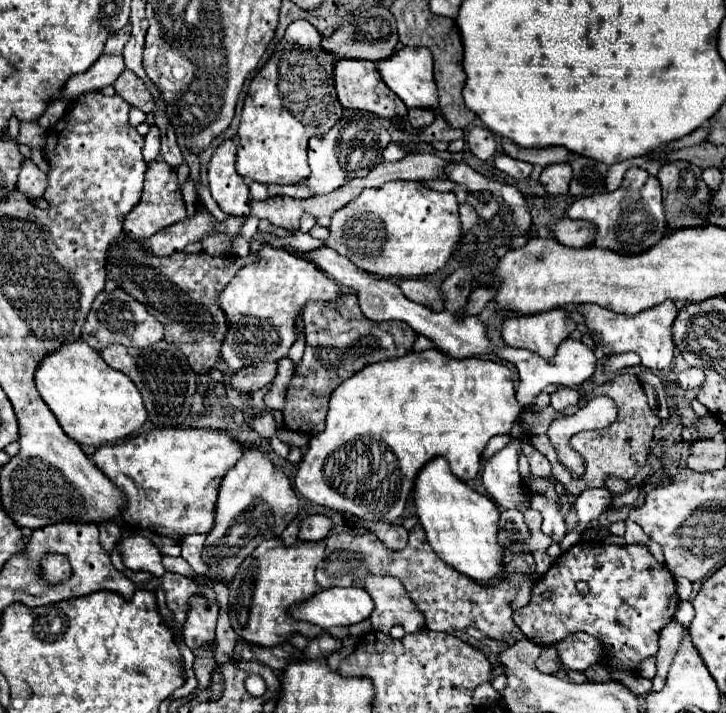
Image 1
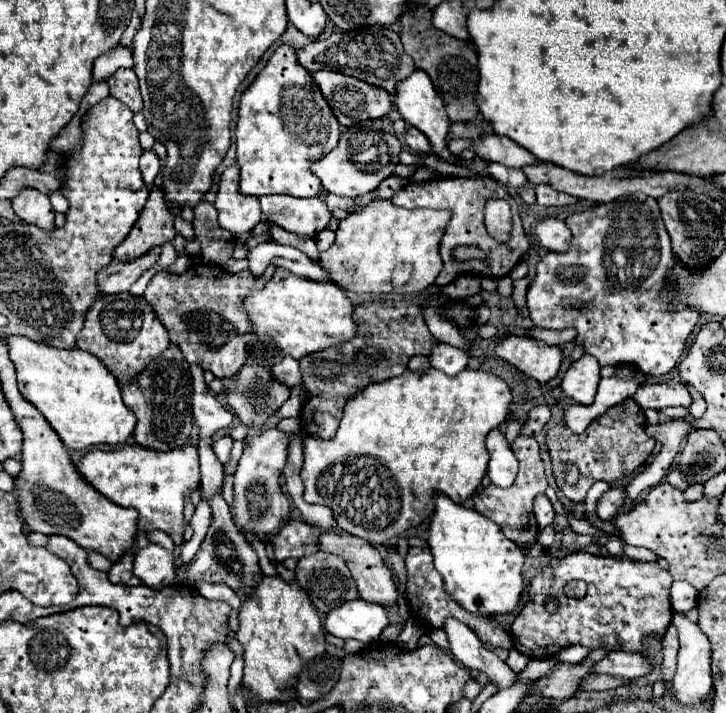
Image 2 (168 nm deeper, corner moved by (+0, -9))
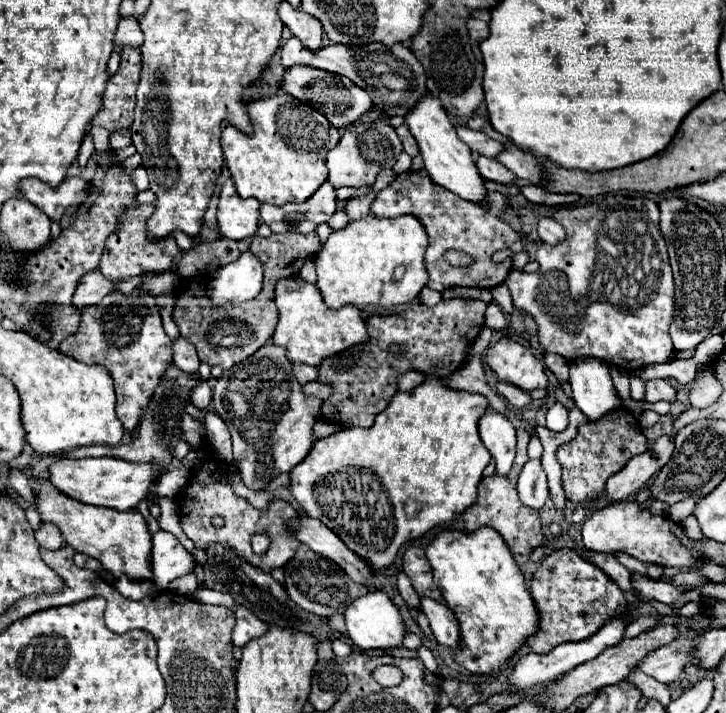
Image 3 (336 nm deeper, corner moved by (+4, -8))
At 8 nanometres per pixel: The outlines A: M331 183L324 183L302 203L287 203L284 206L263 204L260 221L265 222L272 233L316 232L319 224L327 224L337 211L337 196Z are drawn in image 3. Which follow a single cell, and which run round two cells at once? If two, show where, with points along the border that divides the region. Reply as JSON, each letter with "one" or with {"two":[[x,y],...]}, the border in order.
{"A":"one"}

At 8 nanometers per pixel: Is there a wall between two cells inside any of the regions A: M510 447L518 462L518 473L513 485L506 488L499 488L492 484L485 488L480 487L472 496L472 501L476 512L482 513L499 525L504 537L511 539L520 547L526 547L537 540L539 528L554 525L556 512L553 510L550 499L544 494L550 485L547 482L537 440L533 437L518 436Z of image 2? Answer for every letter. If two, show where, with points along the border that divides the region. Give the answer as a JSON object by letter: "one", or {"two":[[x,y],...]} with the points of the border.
{"A":{"two":[[543,494],[540,493],[533,500],[532,504],[534,519],[538,528]]}}

